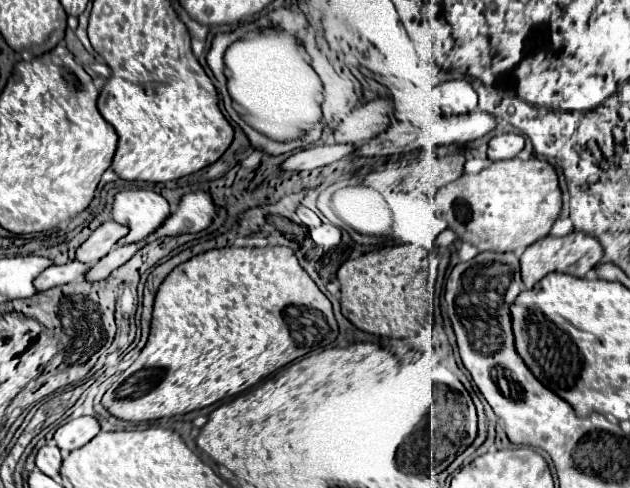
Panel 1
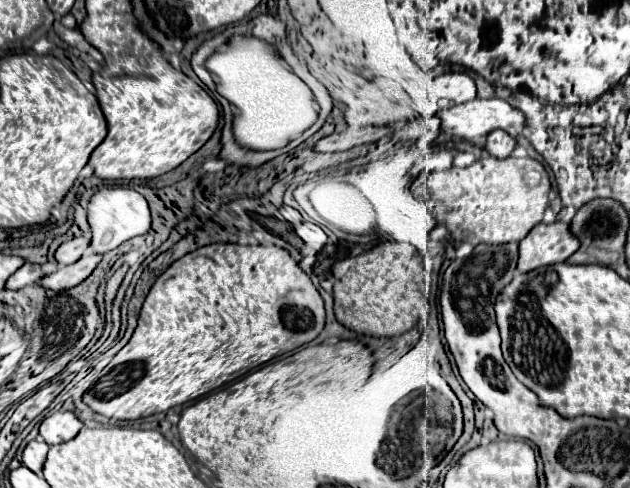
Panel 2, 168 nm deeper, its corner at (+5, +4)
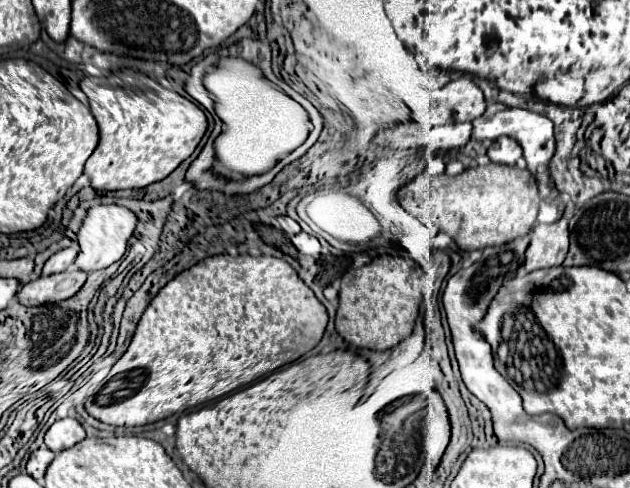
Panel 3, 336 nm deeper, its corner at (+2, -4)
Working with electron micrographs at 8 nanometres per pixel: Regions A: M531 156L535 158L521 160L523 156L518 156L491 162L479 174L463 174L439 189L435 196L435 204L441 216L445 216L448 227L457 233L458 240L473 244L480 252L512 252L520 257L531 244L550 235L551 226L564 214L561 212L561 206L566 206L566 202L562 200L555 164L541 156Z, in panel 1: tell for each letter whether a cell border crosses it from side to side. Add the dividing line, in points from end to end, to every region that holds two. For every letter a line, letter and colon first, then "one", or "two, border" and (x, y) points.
A: one

